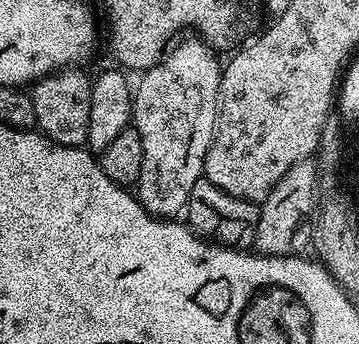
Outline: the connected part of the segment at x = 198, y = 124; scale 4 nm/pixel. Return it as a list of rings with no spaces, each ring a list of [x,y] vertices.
[[[188,37],[188,41],[172,44],[163,60],[146,70],[133,89],[133,127],[141,135],[143,152],[137,196],[151,216],[164,219],[178,218],[186,210],[193,183],[203,177],[203,159],[219,111],[221,61],[205,41]]]

